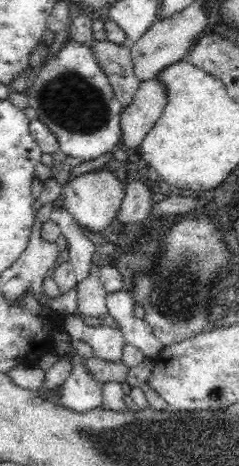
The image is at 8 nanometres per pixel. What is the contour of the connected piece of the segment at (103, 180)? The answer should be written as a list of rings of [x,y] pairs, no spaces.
[[[98,169],[77,176],[67,182],[61,192],[63,207],[73,216],[79,226],[100,232],[104,230],[114,218],[117,218],[118,209],[125,197],[125,186],[118,180],[112,171]]]

